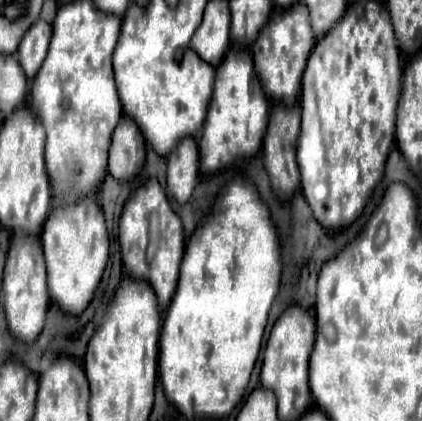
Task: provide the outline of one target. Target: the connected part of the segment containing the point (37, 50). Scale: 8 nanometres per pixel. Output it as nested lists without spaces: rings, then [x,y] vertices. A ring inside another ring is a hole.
[[[39,18],[37,24],[33,24],[33,28],[29,28],[25,38],[21,40],[17,58],[29,78],[33,78],[39,72],[49,50],[49,40],[51,40],[51,24],[47,24],[43,18]]]

